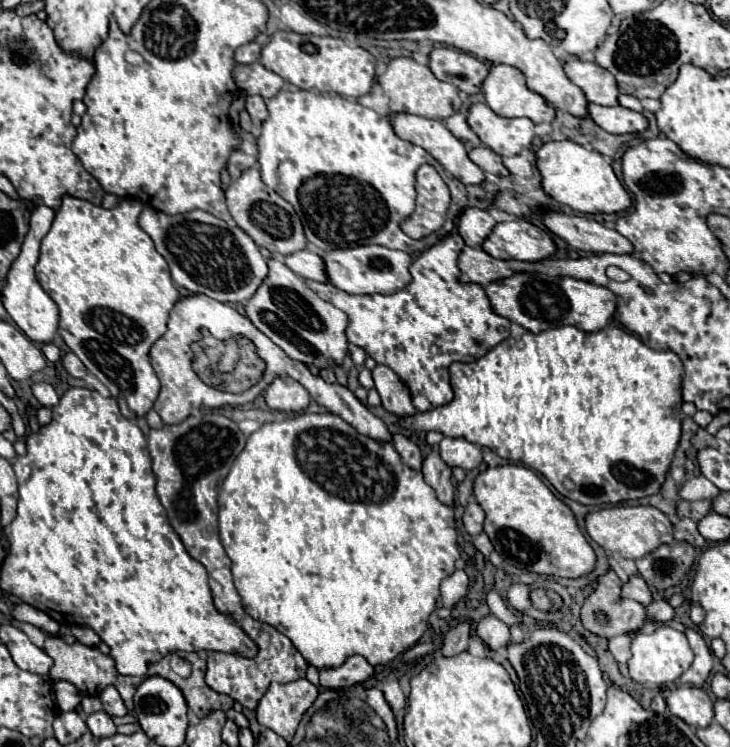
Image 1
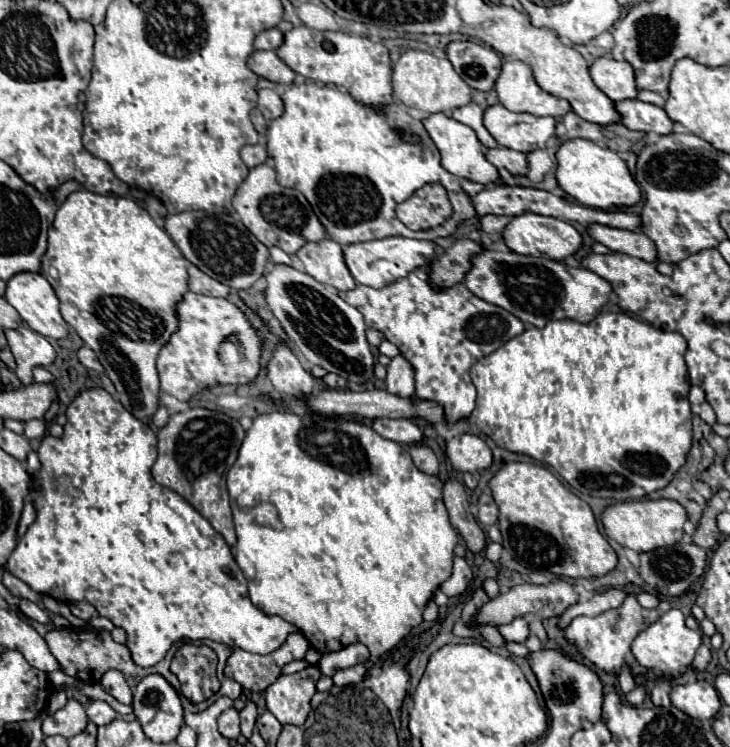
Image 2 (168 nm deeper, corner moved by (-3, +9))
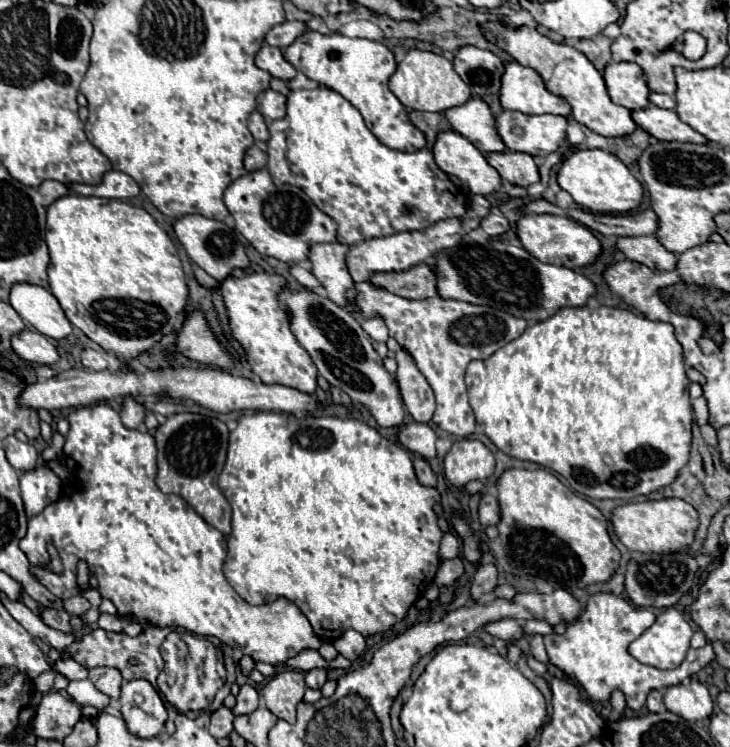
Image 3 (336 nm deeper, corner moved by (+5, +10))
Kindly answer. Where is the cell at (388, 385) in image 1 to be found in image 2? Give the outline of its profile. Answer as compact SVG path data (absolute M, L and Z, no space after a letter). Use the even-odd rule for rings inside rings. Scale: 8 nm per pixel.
M396 355L388 363L386 371L388 371L386 385L388 385L390 393L400 395L400 397L414 395L414 371L412 371L412 365L402 355Z

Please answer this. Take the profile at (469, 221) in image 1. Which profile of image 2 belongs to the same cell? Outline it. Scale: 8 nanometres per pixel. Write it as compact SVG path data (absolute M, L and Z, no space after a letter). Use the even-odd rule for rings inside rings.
M498 215L480 217L480 227L486 233L500 233L508 223L510 223L510 217L498 217Z

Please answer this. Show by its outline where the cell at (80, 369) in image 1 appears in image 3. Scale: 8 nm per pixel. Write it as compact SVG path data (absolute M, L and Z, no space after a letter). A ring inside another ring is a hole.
M86 348L82 352L82 364L90 370L106 370L108 362L106 362L106 354L104 352L96 352L92 348Z

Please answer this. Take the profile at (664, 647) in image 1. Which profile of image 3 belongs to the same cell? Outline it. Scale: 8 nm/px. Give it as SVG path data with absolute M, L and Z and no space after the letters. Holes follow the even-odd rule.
M676 608L658 614L656 622L630 644L630 654L654 668L676 668L686 658L692 638L692 626Z

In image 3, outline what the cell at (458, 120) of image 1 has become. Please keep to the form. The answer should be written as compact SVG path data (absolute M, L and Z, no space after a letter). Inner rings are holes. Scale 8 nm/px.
M470 98L466 104L444 112L456 132L472 140L480 152L506 152L500 134L496 132L494 114L482 98Z

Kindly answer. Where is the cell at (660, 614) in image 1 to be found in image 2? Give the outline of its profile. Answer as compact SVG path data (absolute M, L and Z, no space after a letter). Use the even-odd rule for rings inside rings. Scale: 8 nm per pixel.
M624 665L622 667L622 671L620 671L620 687L622 687L622 691L624 693L628 693L628 691L632 691L634 689L634 677L632 677L632 671L630 671L630 665Z

